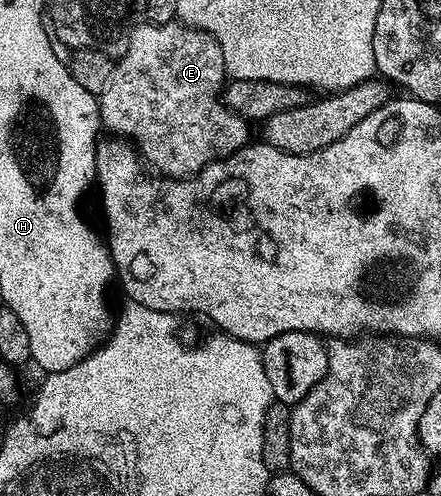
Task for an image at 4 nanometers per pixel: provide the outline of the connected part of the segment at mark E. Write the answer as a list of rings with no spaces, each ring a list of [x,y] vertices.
[[[178,20],[145,22],[130,34],[127,51],[112,65],[109,84],[98,95],[99,121],[104,131],[130,140],[156,175],[180,180],[201,173],[211,162],[228,158],[252,141],[248,119],[223,103],[221,95],[229,75],[214,34],[184,26]]]

